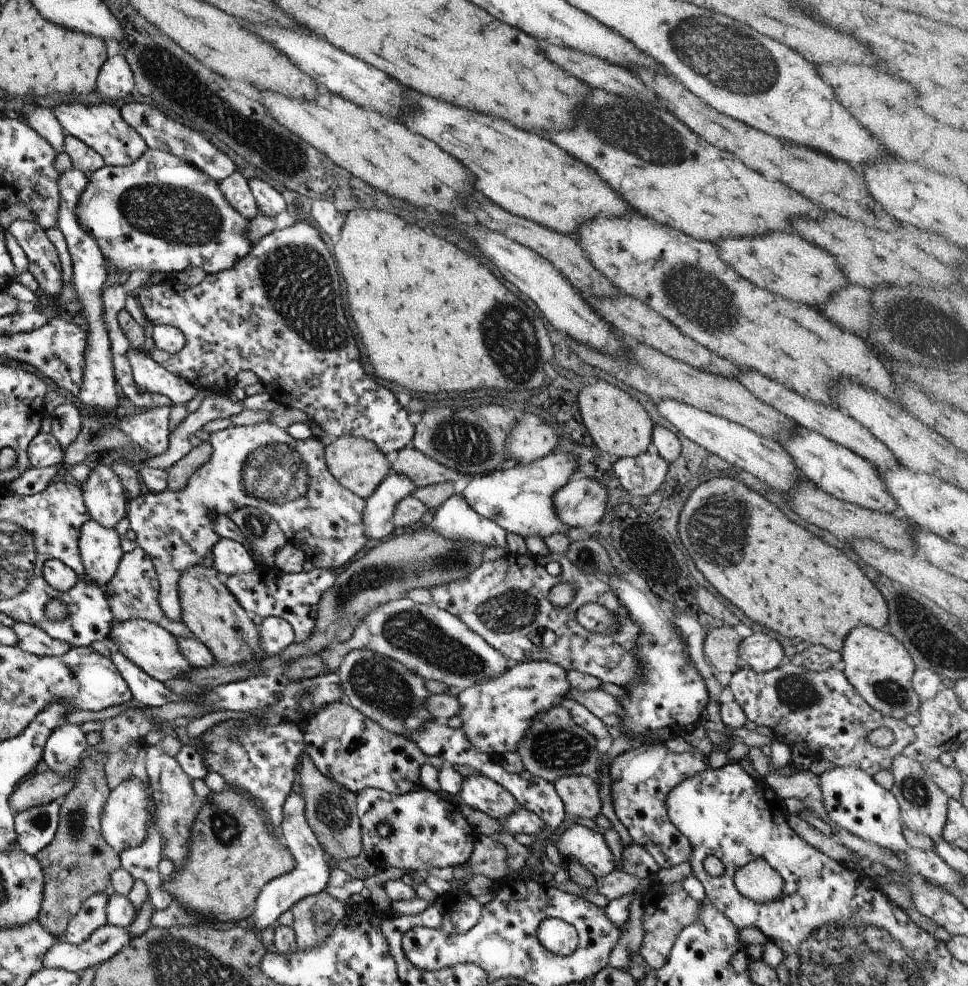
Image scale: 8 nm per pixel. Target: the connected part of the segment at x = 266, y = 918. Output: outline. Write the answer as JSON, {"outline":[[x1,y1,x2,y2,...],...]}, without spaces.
{"outline":[[293,792,283,802,279,832,279,839,293,858,294,868,290,872,267,882,259,890,259,894,255,898,255,904,253,904,253,912,250,915,257,933,275,924,280,914,291,909,291,906,295,905,301,898,324,891,325,886,327,886,327,880,329,880,329,872,331,872,331,866,327,862,327,858,329,858,327,852,319,846,317,838,315,838,306,824,304,802,300,794]]}

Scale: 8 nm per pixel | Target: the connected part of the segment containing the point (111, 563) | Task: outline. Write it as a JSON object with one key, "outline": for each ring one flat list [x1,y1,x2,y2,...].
{"outline":[[85,520,79,528,77,548,85,574,102,590,121,559,121,537,114,528,103,528,95,520]]}

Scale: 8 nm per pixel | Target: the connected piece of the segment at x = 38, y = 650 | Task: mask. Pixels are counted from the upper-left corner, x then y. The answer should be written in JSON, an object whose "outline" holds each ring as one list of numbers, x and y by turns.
{"outline":[[16,622,11,626,15,645,20,650,36,656,61,656,69,650,69,644,51,639,45,632,29,624]]}

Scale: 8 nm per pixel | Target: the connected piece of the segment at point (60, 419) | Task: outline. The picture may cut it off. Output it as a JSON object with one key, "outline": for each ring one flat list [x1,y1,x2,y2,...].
{"outline":[[61,404,49,416,51,418,49,432,55,439,61,441,62,450,65,451,67,444,75,440,75,436,80,430,79,410,71,404]]}

